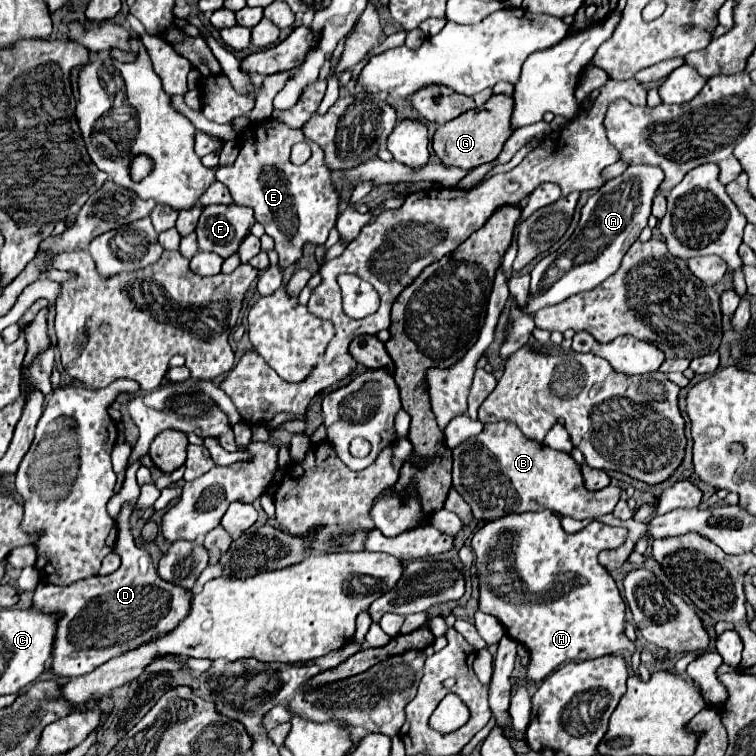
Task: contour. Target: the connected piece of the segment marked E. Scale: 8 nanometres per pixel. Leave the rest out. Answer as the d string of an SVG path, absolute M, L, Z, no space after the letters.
M277 120L255 122L253 128L255 142L243 140L235 164L231 168L219 168L215 178L229 188L235 204L255 212L255 220L275 240L279 266L287 268L301 258L303 244L311 242L321 246L327 240L337 220L339 194L331 184L331 172L323 164L323 150L317 144L309 144L311 158L305 164L295 166L291 162L291 148L307 142L301 130L291 130Z

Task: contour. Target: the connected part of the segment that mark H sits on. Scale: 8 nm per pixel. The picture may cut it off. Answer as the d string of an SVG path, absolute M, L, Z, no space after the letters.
M543 510L543 512L513 512L507 516L501 516L497 520L489 520L485 522L481 528L477 528L477 532L471 538L471 550L475 554L475 570L477 570L477 580L479 580L479 610L485 614L491 614L495 618L499 618L499 622L505 626L507 636L511 636L513 640L525 644L529 648L529 666L527 666L527 680L539 684L543 678L547 678L555 668L559 668L563 662L571 662L571 660L593 660L599 656L607 656L613 652L621 652L631 648L631 640L625 636L625 604L623 598L617 590L615 580L611 578L611 574L597 562L597 554L601 550L613 550L617 546L621 546L627 538L627 528L613 528L607 524L601 524L597 520L593 520L589 526L585 526L583 530L575 532L575 534L567 534L561 524L559 524L559 516L551 510Z

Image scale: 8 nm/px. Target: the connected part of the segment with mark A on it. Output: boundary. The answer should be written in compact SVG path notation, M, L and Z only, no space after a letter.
M629 166L621 176L603 184L581 208L577 230L567 246L555 254L543 256L531 272L531 302L529 312L537 312L545 304L559 304L565 298L593 290L607 280L621 264L629 246L647 226L651 200L663 180L663 170L657 166Z

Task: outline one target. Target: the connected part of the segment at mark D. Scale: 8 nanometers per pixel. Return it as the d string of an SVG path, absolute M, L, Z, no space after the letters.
M125 504L117 518L119 536L115 542L115 552L121 556L119 570L109 576L91 576L89 580L79 580L79 584L73 584L71 588L59 588L53 584L39 584L35 588L33 608L41 610L43 614L61 614L49 666L53 676L83 676L115 656L173 632L191 612L193 592L165 582L157 574L147 550L135 544L129 532L131 512L131 504Z

